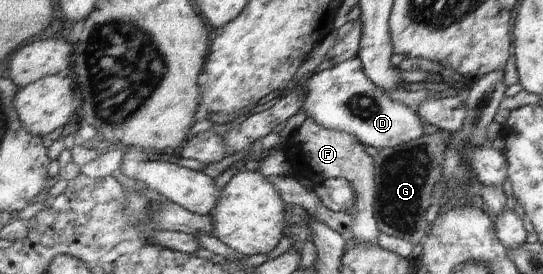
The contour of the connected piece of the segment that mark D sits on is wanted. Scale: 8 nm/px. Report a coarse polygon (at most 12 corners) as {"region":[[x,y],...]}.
{"region":[[360,56],[307,80],[303,109],[378,151],[433,134]]}

